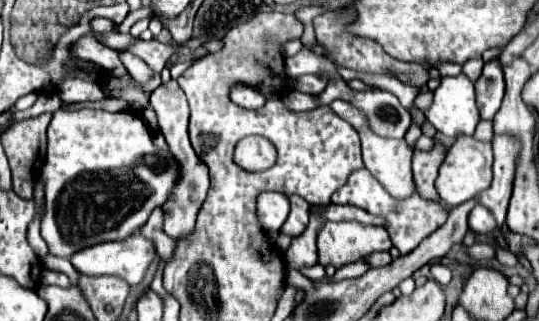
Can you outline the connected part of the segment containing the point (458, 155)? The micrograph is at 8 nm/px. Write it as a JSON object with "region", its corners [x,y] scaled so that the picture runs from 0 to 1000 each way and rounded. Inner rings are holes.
{"region":[[[853,424],[846,442],[835,455],[820,517],[816,542],[809,555],[809,598],[831,642],[850,642],[894,592],[905,586],[913,567],[913,449],[883,436],[879,424]]]}

